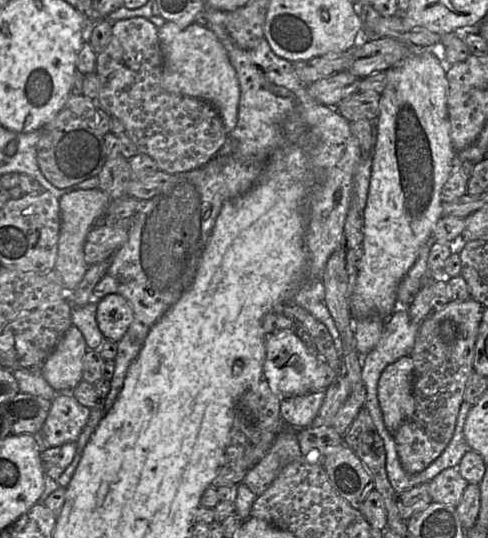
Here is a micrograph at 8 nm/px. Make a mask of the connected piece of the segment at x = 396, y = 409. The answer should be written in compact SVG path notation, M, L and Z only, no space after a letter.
M411 356L402 357L385 368L378 382L377 394L383 421L392 434L414 411L413 369Z

